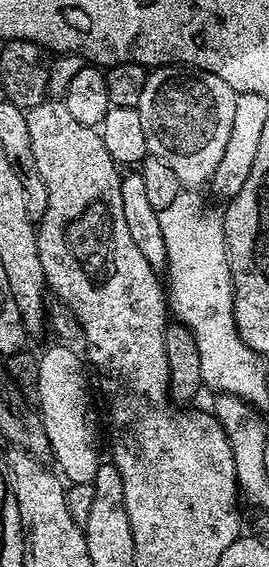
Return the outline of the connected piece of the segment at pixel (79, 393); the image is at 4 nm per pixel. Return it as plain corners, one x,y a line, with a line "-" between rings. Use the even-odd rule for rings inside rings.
55,343
59,344
53,345
39,360
39,377
35,380
35,388
39,391
37,411
43,418
53,458
59,462
58,471
71,484
89,483
97,474
101,457
99,444
95,441
95,428
91,425
91,396
87,393
88,369
80,353
79,357
73,349
63,345
66,343

